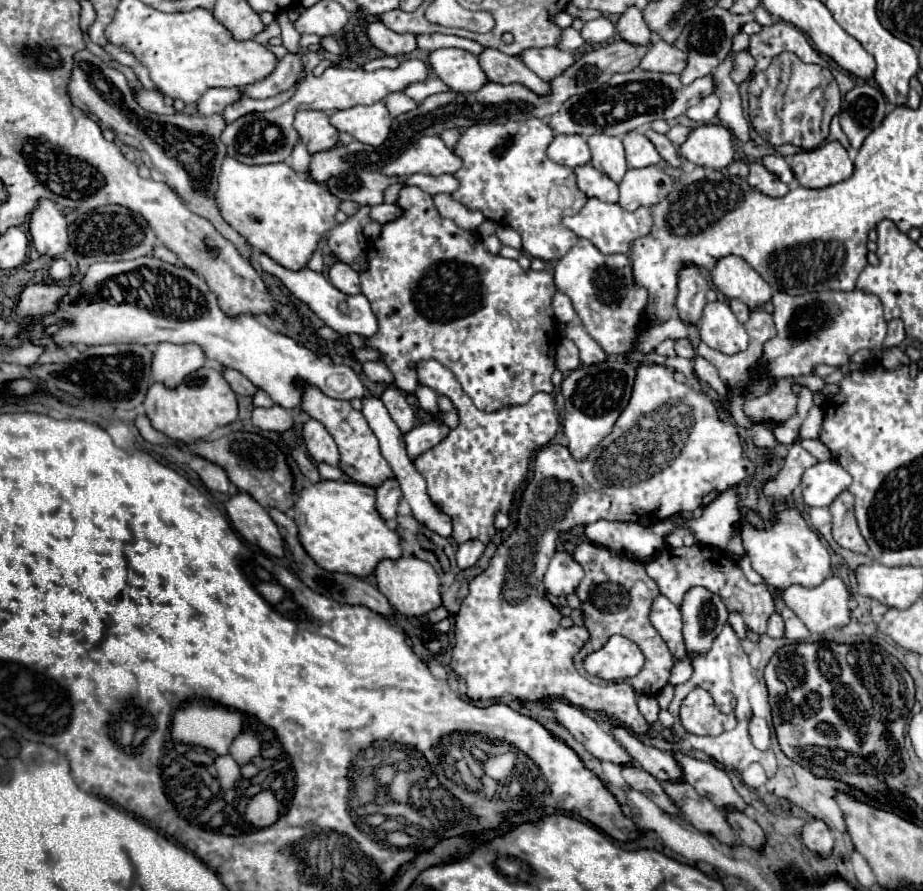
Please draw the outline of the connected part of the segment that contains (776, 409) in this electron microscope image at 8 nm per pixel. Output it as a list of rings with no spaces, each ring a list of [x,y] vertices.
[[[778,379],[768,393],[744,399],[744,413],[754,423],[784,423],[796,415],[796,395],[792,391],[794,379]]]

